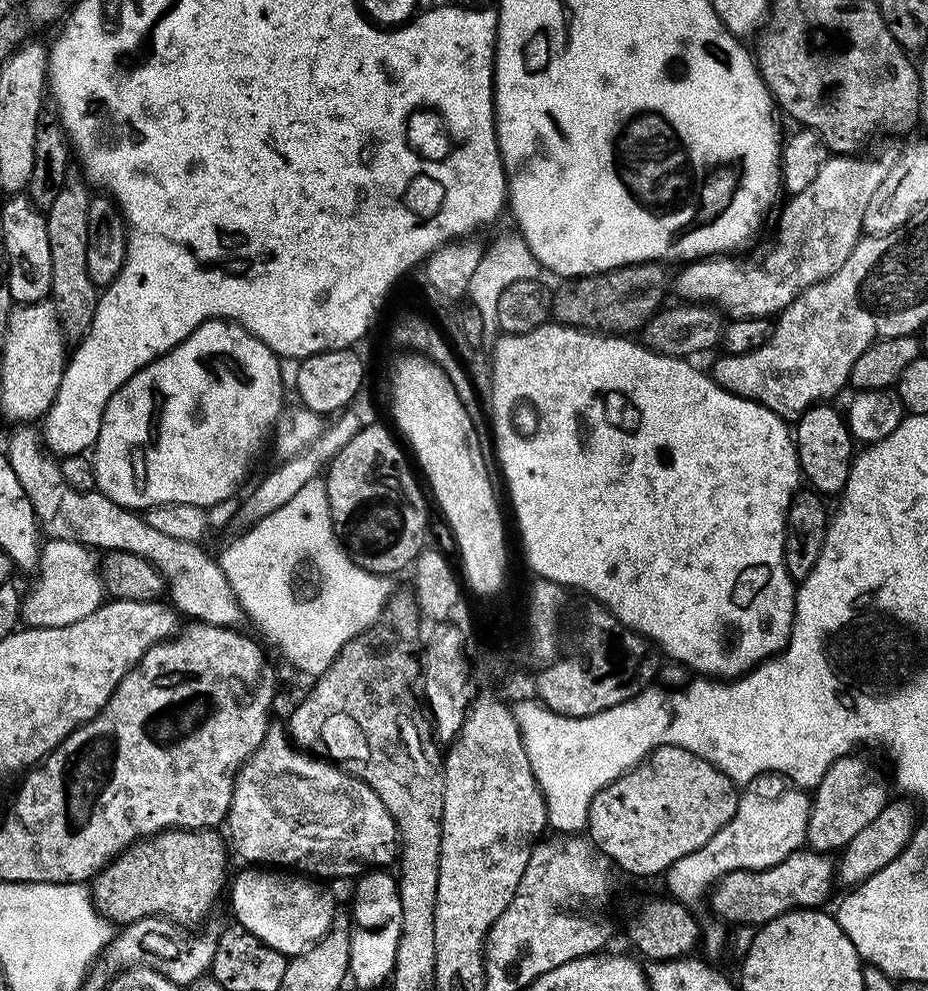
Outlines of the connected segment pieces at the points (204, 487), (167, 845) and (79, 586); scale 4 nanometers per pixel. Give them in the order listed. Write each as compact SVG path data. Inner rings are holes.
M217 318L199 324L181 344L174 346L164 356L159 356L157 360L152 360L142 370L134 373L110 398L102 414L102 426L98 430L98 438L94 445L96 456L94 455L92 465L96 471L97 489L110 497L115 504L133 510L149 510L164 503L190 503L207 509L210 504L222 503L243 482L252 459L259 454L260 447L264 444L264 439L273 435L276 422L281 419L285 404L284 376L280 373L279 363L281 364L281 361L276 353L271 352L260 339L235 322Z
M211 827L203 828L167 828L163 832L154 833L129 844L102 869L90 884L90 895L96 911L103 919L116 926L134 922L147 916L163 916L173 924L196 926L199 920L208 916L208 911L216 904L216 895L225 891L224 871L228 868L228 852L223 835L211 832Z
M47 539L41 545L41 554L36 567L37 578L32 590L21 599L21 621L32 628L53 628L78 622L100 608L104 589L95 553L76 542L66 539Z

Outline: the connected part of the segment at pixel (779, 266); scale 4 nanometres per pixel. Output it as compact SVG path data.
M836 154L829 158L806 190L793 195L788 201L788 209L780 220L780 238L776 249L762 264L743 264L740 260L732 260L731 255L720 254L715 258L693 260L685 263L678 276L670 280L671 291L676 291L675 299L690 304L710 304L725 317L737 320L747 316L775 317L794 299L803 288L809 288L824 277L834 274L846 258L854 250L854 246L862 239L866 206L870 206L870 198L874 198L874 190L882 186L882 178L886 178L889 165L871 164L868 160L859 160L856 154Z

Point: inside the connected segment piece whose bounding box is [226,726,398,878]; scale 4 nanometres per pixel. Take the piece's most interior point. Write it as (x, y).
(347, 809)

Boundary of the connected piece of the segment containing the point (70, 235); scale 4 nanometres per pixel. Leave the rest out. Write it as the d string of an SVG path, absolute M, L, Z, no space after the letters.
M65 183L64 188L56 192L54 202L46 208L50 234L50 266L52 267L50 300L56 305L56 313L65 337L73 342L79 341L88 332L96 313L98 299L96 284L90 282L90 270L86 270L90 188L87 183L79 183Z

